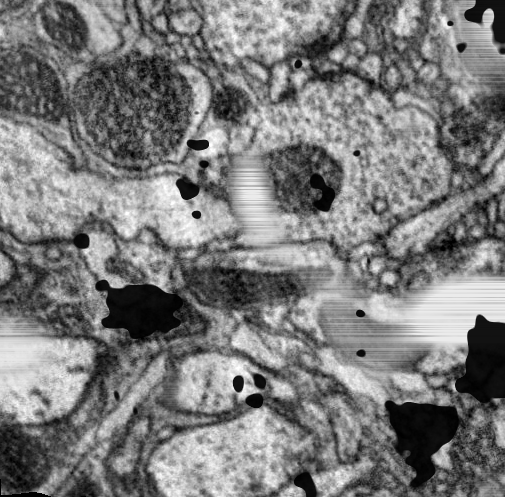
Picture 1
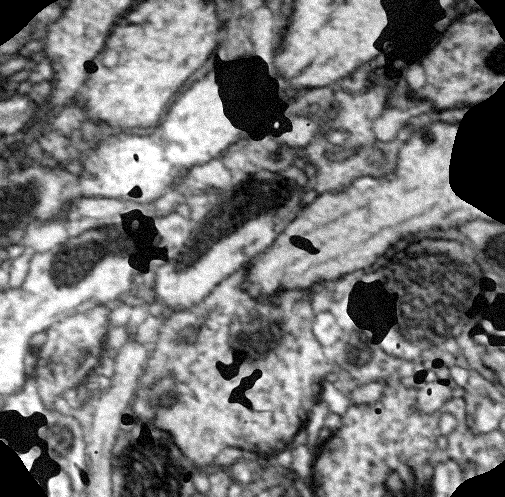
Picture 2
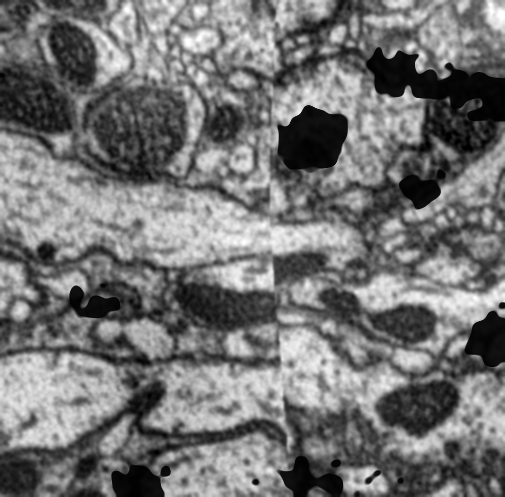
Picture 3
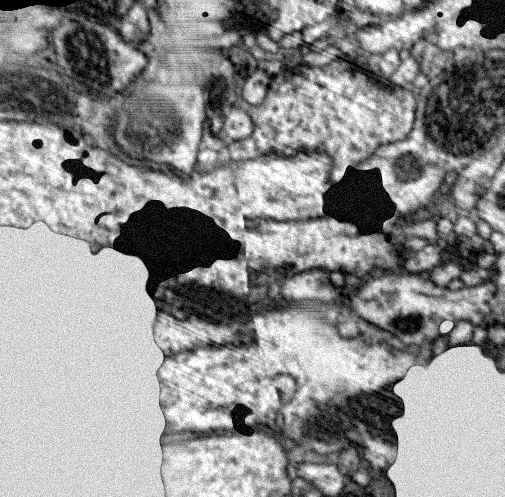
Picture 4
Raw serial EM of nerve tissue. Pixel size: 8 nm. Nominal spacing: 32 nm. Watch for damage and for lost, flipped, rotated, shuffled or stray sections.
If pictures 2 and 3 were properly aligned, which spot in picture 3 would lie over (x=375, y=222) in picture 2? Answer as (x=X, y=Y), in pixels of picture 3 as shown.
(x=138, y=215)

